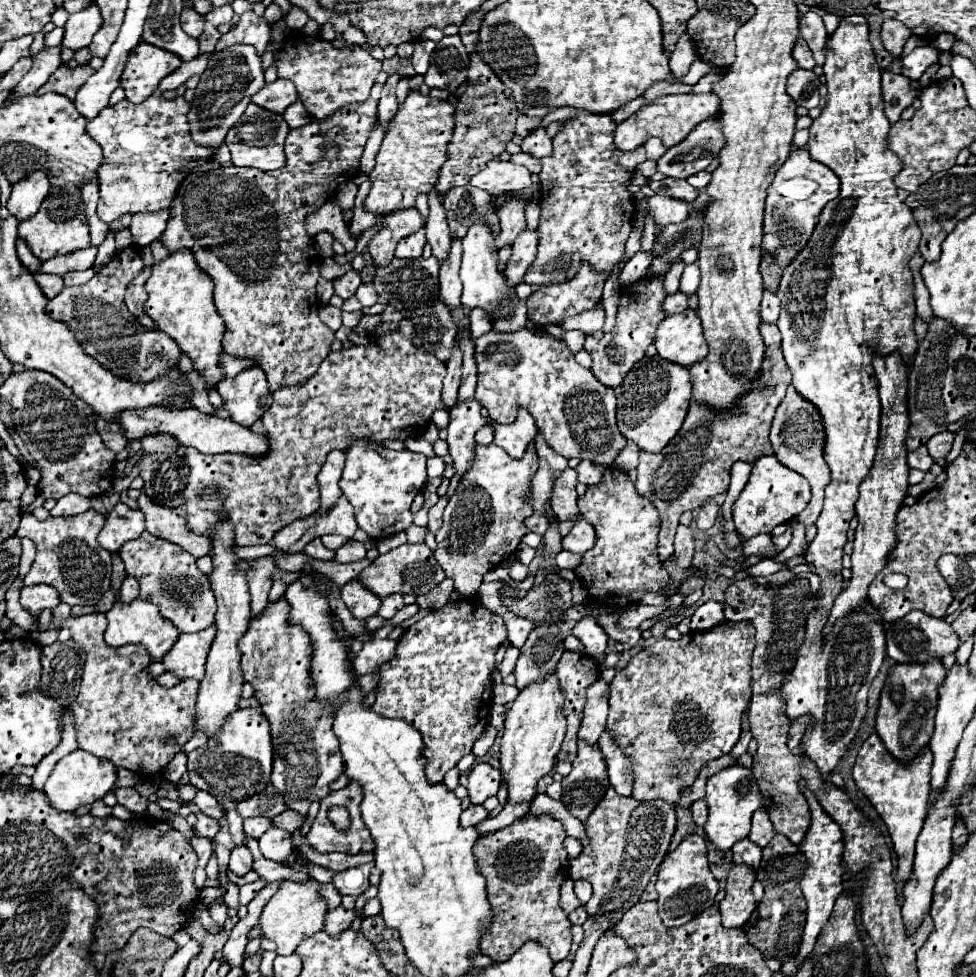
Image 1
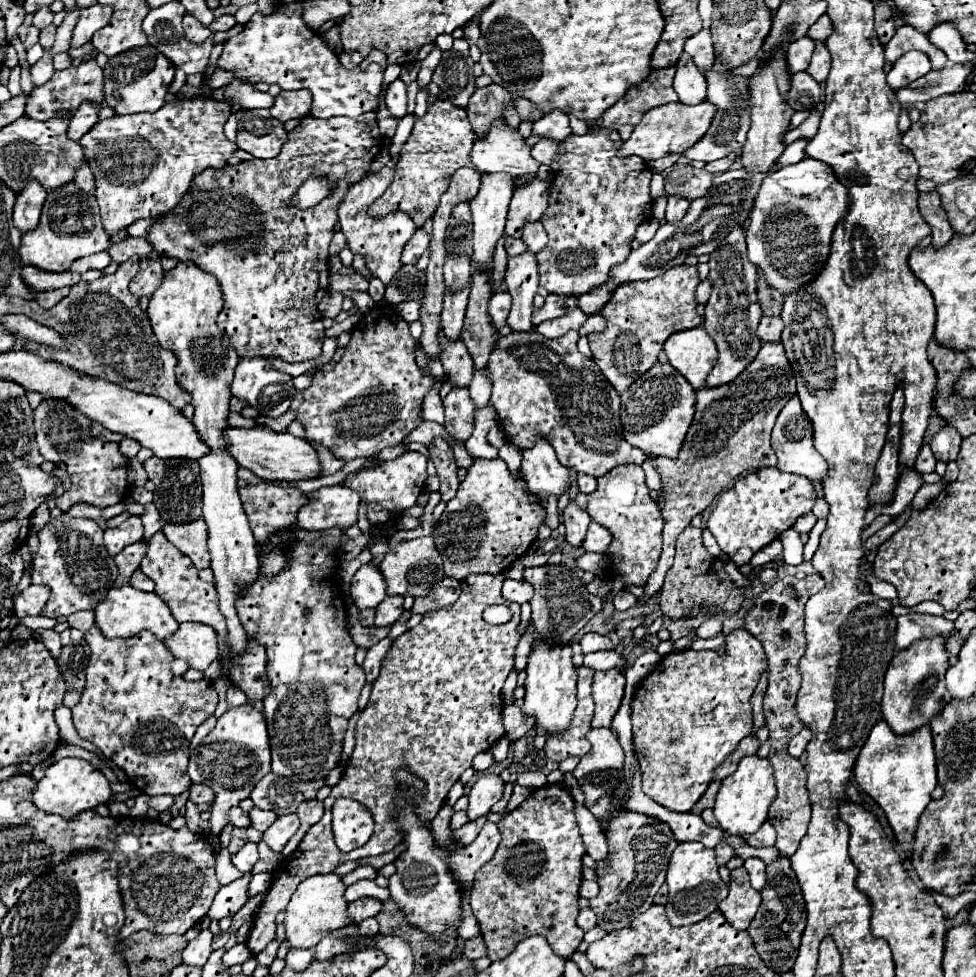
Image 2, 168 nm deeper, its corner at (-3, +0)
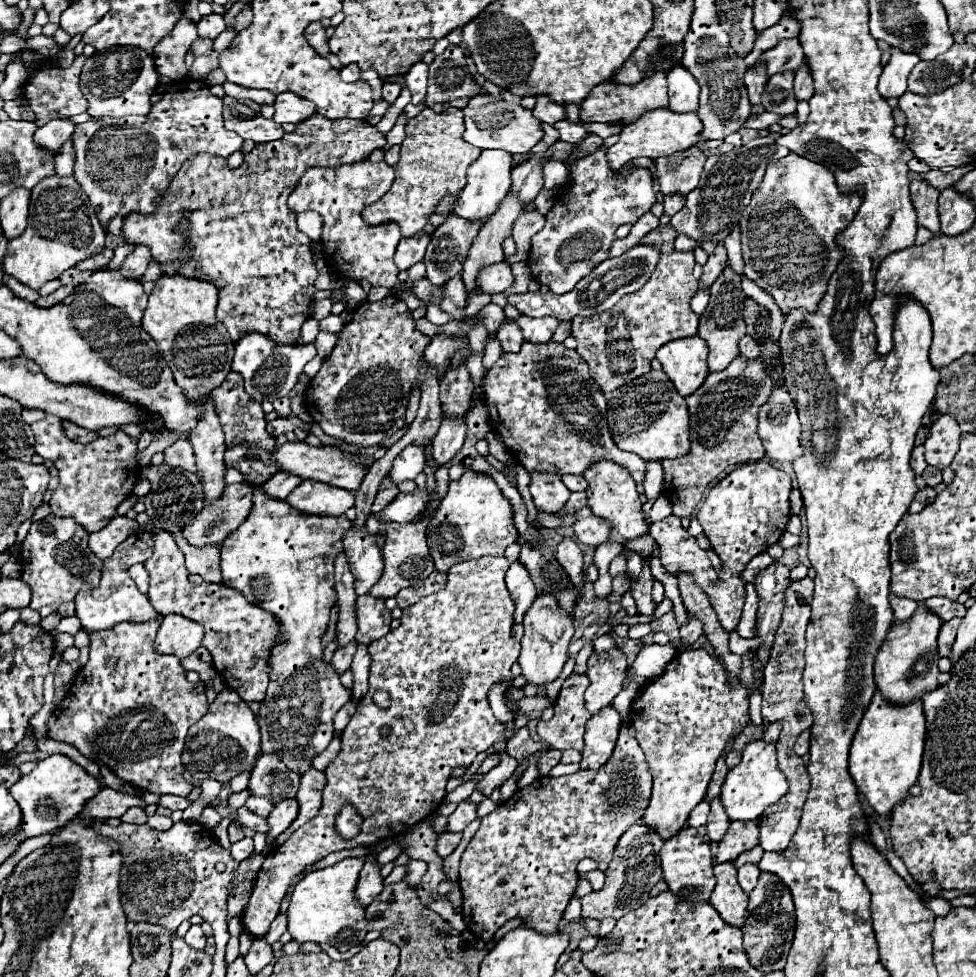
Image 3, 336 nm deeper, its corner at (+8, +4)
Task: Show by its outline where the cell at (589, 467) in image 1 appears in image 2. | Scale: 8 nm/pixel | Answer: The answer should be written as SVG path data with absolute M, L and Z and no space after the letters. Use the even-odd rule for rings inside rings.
M579 475L577 477L577 485L579 485L579 491L589 495L597 489L597 479L595 477L589 477L589 475Z

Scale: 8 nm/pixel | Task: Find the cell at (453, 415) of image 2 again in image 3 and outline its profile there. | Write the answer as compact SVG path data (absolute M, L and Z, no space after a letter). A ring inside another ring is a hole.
M442 417L440 431L436 433L436 437L432 441L432 455L436 457L436 463L442 465L442 463L450 461L456 455L456 451L462 447L464 437L466 437L466 421L464 419Z

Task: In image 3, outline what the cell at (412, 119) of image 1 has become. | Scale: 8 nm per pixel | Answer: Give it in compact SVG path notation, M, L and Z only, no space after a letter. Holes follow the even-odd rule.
M446 105L442 113L432 111L430 107L426 107L422 113L418 113L414 119L410 119L406 123L406 139L400 145L400 159L394 165L394 183L390 187L390 191L386 195L382 195L376 203L368 205L362 211L362 219L370 225L378 225L384 221L394 221L400 225L402 235L404 237L412 237L418 231L424 229L424 225L428 223L428 217L434 213L434 207L438 205L438 201L446 195L446 193L460 193L462 187L466 185L466 171L468 167L480 157L480 149L468 145L462 139L464 133L464 117L462 111L456 107Z

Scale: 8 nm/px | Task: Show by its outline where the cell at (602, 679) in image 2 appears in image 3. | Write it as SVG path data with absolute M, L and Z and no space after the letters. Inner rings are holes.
M620 649L592 653L586 671L590 685L584 693L586 707L590 709L592 715L596 715L604 705L612 703L612 699L620 693L626 667L628 667L626 655Z

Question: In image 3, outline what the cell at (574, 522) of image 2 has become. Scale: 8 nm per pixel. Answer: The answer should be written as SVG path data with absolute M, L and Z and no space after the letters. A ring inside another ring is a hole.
M564 537L556 547L556 559L568 573L570 581L580 589L584 583L584 569L582 569L582 551L578 543L572 541L570 537Z

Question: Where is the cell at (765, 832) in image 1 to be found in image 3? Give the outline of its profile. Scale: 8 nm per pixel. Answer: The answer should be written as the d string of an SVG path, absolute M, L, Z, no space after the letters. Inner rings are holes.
M732 821L728 833L718 845L716 863L734 861L742 851L758 845L758 821Z

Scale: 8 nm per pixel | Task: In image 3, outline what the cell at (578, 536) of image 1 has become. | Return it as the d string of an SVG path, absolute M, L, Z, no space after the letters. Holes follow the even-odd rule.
M590 515L590 517L574 523L574 533L580 543L596 547L600 543L606 543L606 539L610 535L610 523L596 515Z

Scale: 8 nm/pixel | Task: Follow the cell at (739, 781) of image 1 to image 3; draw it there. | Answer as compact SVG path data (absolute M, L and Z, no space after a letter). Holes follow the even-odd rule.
M752 741L744 747L742 761L734 769L728 771L722 791L720 791L720 801L730 821L756 821L762 815L762 811L768 805L776 803L786 791L788 791L788 783L786 783L786 777L778 769L774 743Z

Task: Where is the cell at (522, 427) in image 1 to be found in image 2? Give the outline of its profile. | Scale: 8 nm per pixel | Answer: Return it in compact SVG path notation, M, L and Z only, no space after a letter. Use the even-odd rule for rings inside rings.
M537 441L535 449L523 449L523 477L527 489L547 501L547 497L561 497L571 489L569 469L559 463L555 451L547 441Z

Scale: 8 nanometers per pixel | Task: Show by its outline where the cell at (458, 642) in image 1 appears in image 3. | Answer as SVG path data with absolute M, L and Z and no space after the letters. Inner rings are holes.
M480 557L450 567L448 585L444 591L432 593L414 603L402 613L402 625L398 629L392 629L390 633L368 645L368 651L372 655L370 689L360 699L356 715L342 731L342 751L324 771L328 783L324 787L320 813L306 825L296 829L284 845L274 847L272 853L266 855L264 865L254 881L254 889L242 919L244 929L252 937L260 939L268 933L268 927L278 915L280 901L290 881L302 869L320 861L328 853L354 847L374 847L390 837L408 831L406 827L414 827L440 807L452 769L470 765L478 753L492 747L496 741L500 741L500 737L510 739L514 735L512 723L508 727L500 725L488 705L490 685L500 679L512 681L510 667L520 653L520 643L510 635L510 629L514 625L514 601L510 599L510 593L504 585L508 567L510 563L506 561L506 557ZM378 689L390 693L390 707L384 709L374 703L372 697ZM382 729L390 731L388 737L382 737ZM344 803L352 803L364 817L362 831L354 839L342 839L334 829L334 815Z

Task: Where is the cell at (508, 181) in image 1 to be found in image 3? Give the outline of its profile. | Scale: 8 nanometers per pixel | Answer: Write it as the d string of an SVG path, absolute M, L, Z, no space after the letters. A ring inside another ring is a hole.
M476 95L470 99L470 103L464 107L464 123L464 141L480 149L504 149L510 155L528 155L530 149L544 137L540 121L534 119L534 115L526 111L522 105L506 101L488 103L486 95Z

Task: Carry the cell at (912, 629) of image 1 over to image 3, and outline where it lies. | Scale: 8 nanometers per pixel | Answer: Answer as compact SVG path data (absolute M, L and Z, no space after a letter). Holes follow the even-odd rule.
M890 595L890 605L892 605L892 611L894 611L894 621L896 623L910 621L912 615L916 613L916 609L918 609L916 601L904 599L904 597L896 597L896 595Z

